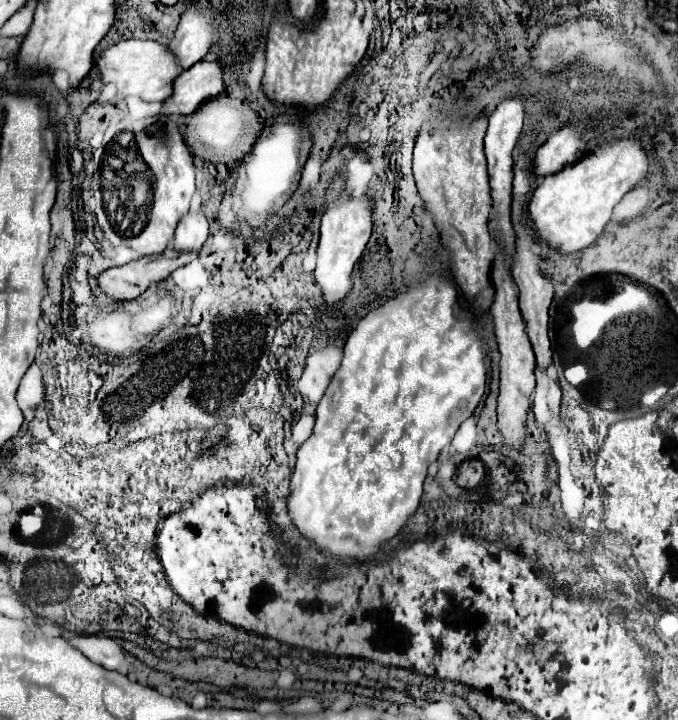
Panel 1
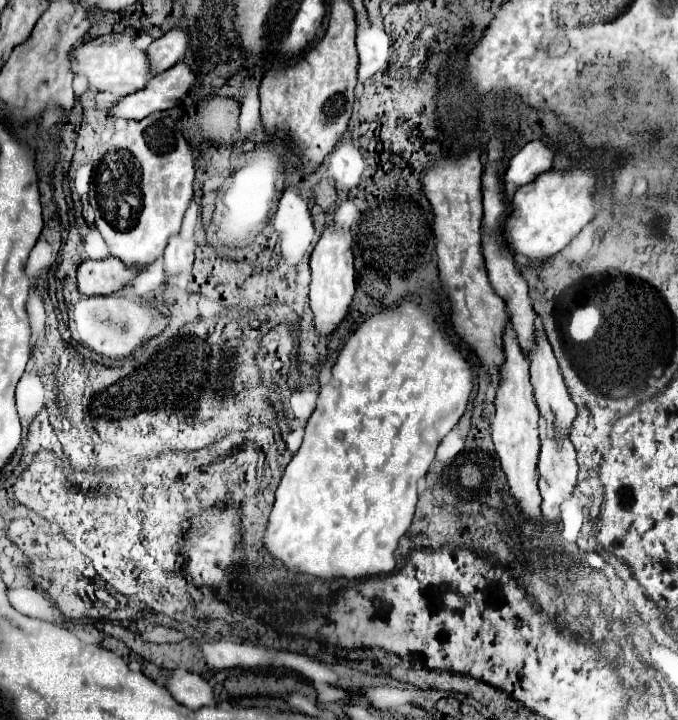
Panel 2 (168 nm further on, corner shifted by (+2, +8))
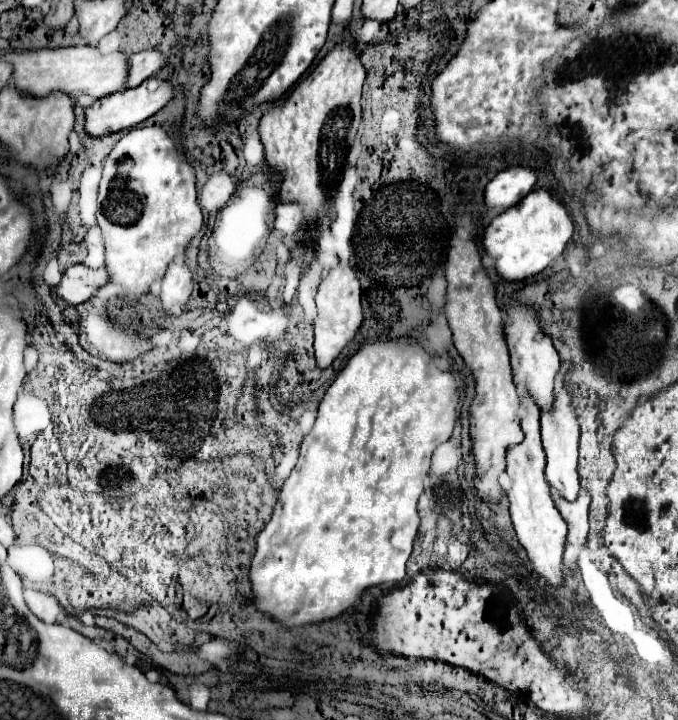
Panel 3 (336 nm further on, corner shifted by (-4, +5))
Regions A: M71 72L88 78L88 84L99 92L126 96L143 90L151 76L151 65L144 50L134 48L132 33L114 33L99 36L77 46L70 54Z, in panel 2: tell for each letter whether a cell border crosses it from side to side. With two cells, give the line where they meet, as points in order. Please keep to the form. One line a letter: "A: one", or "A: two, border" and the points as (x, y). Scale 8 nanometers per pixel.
A: one

